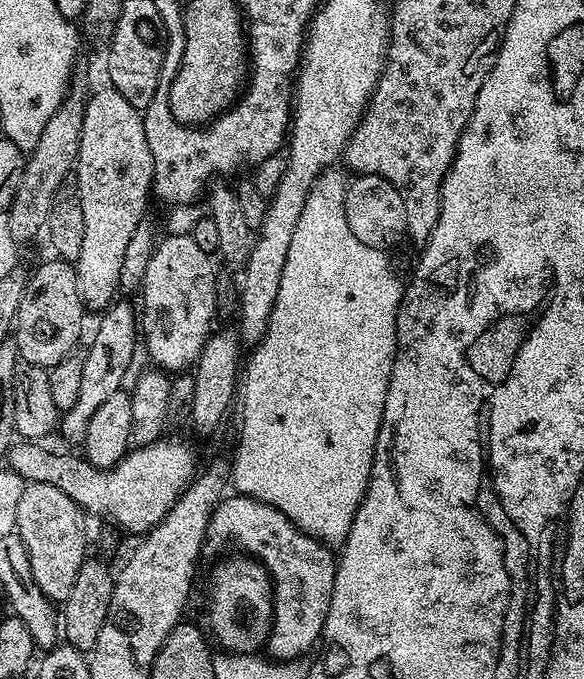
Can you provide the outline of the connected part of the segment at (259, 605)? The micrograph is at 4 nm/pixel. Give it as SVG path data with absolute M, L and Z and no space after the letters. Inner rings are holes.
M249 556L237 557L221 559L212 572L208 620L213 632L211 635L218 640L221 649L237 655L249 655L267 643L272 629L272 579L260 561Z

